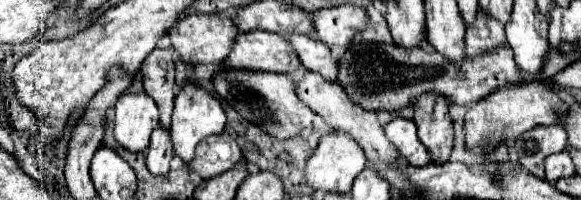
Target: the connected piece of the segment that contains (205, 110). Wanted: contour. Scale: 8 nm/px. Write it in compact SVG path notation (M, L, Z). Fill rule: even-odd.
M185 82L175 96L175 110L173 110L173 120L169 128L175 154L183 162L189 162L195 156L195 146L203 138L211 134L221 134L223 130L225 130L225 112L221 108L221 102L209 90L197 86L195 82Z

